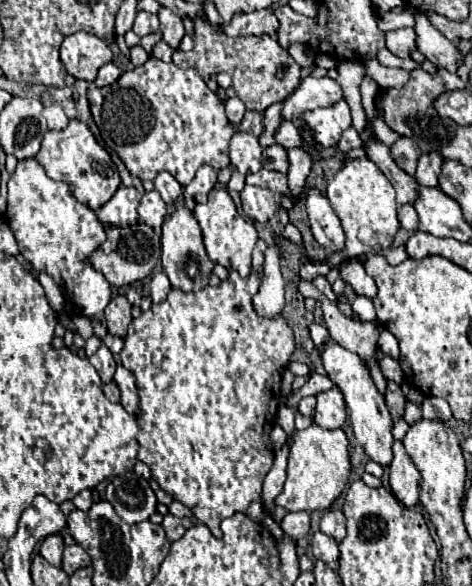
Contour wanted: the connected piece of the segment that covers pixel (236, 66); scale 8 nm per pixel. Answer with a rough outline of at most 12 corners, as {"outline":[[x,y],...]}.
{"outline":[[193,20],[173,52],[203,80],[227,72],[247,110],[265,112],[301,82],[275,36],[231,38]]}

